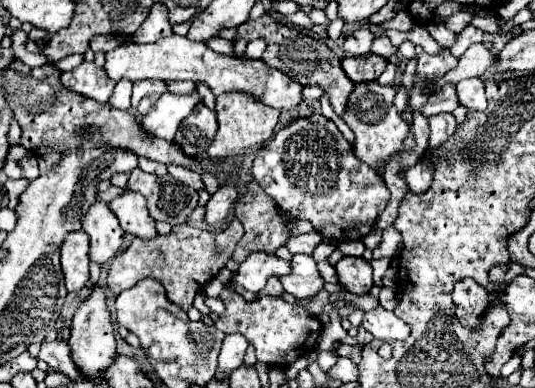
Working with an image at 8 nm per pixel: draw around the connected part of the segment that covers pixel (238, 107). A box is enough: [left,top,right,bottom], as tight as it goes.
[208,93,278,159]

